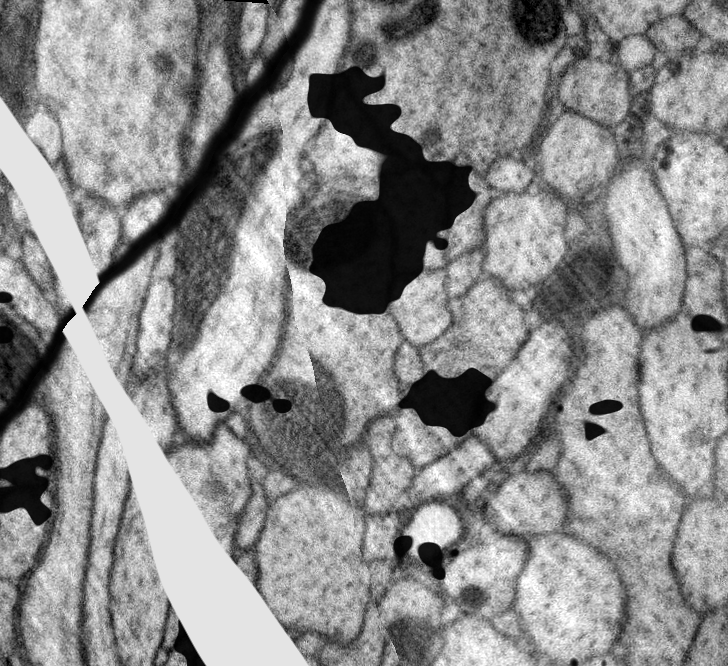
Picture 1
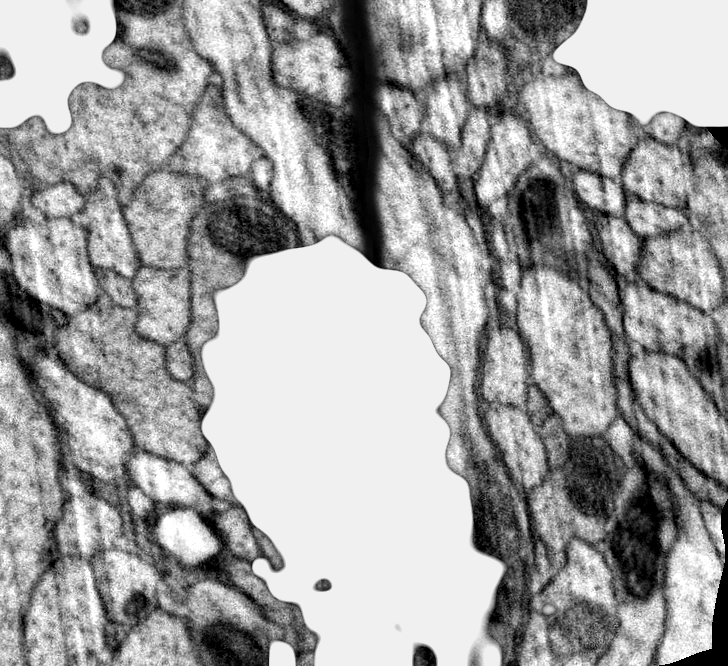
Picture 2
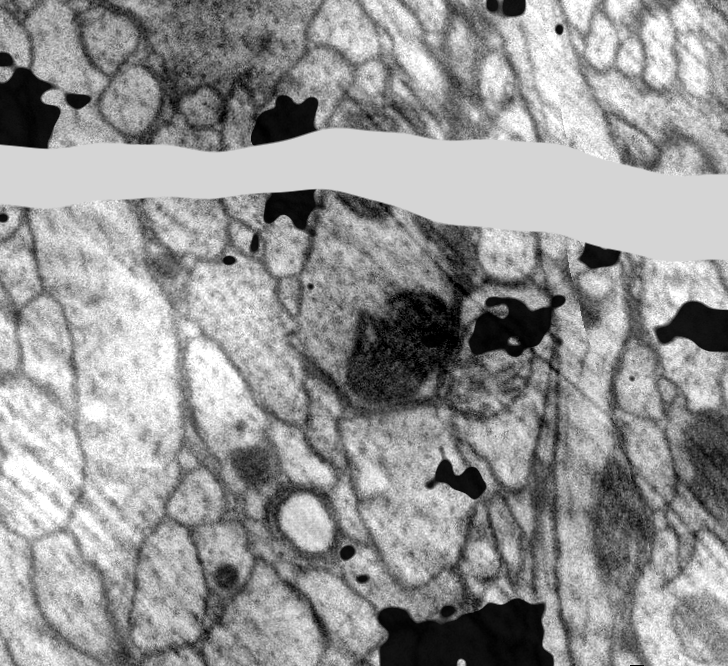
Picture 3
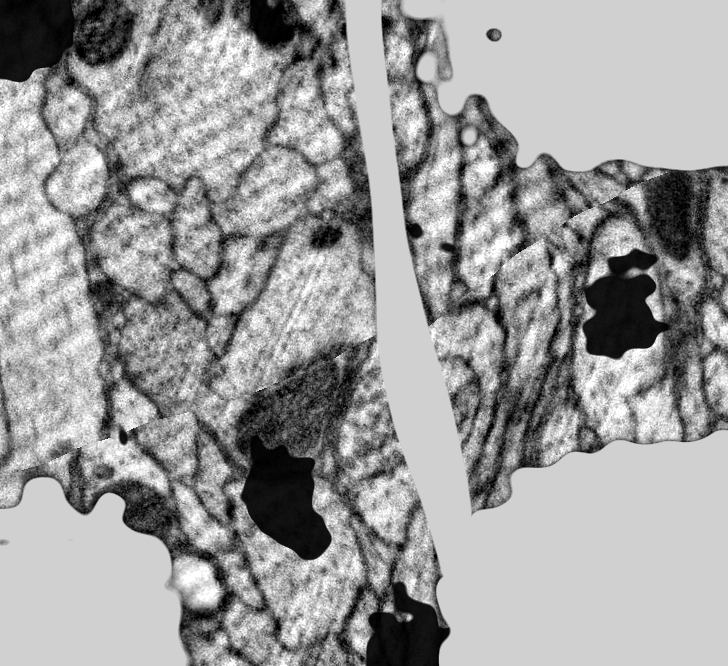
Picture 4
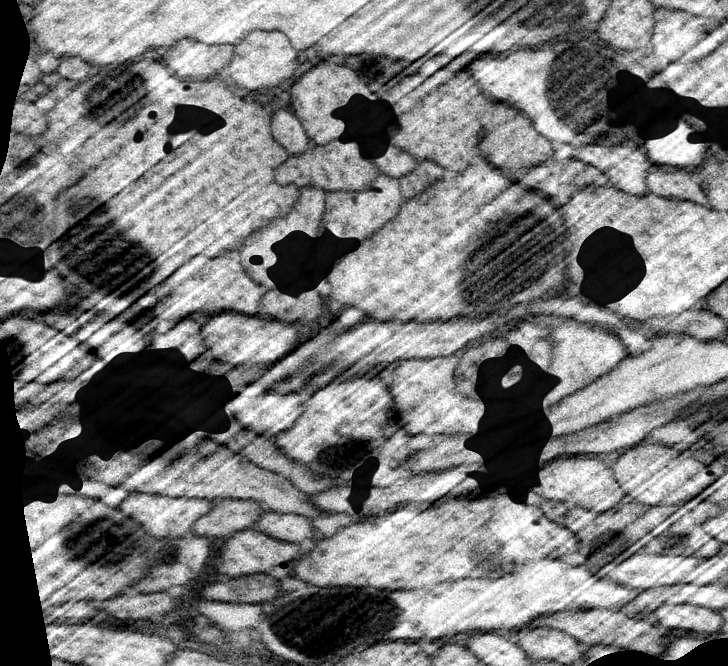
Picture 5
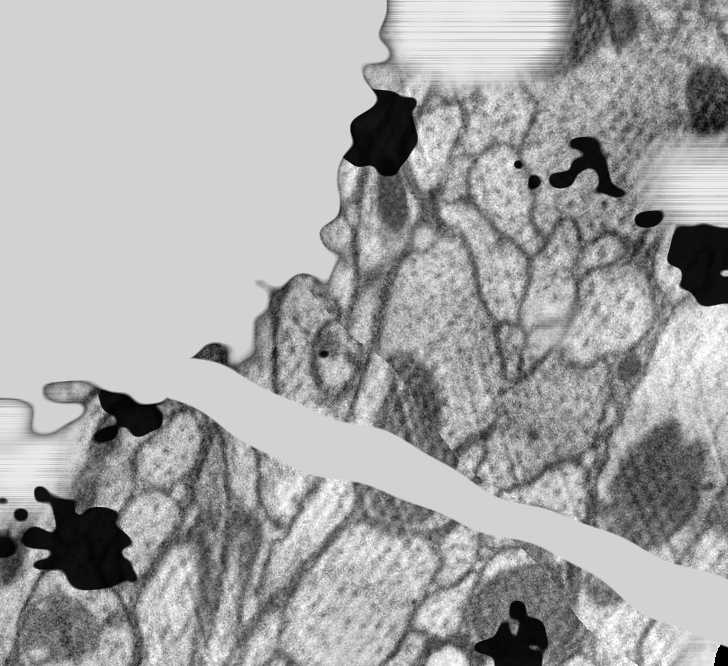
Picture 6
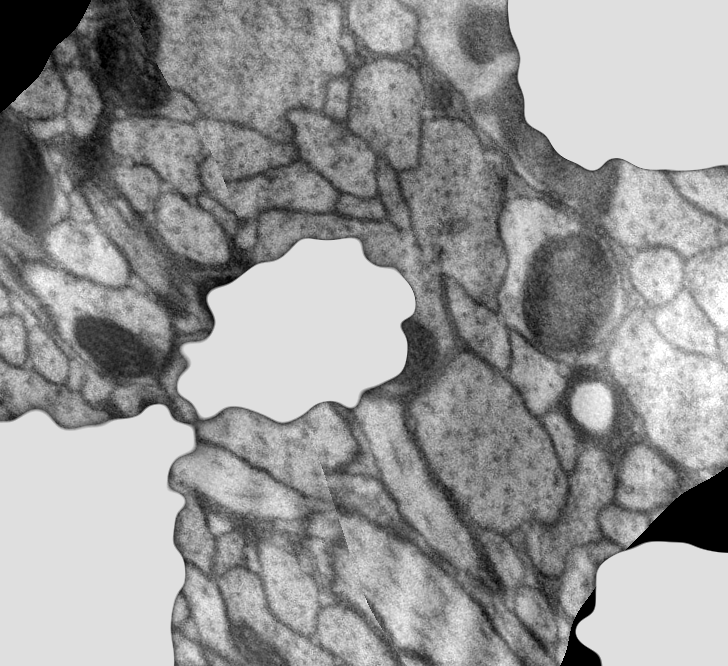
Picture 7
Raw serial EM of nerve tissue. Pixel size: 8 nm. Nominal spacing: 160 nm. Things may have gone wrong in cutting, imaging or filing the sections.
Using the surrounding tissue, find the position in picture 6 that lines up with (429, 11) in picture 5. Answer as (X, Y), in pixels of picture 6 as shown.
(654, 439)

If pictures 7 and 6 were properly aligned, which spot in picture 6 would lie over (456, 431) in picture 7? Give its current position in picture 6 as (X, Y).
(350, 577)

